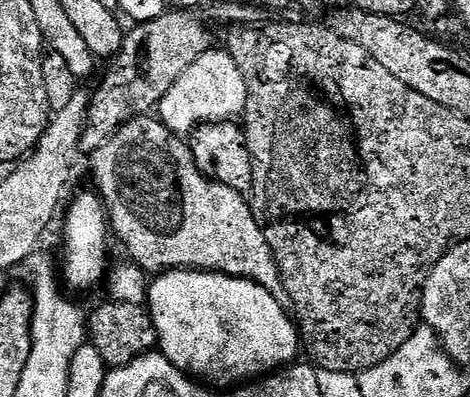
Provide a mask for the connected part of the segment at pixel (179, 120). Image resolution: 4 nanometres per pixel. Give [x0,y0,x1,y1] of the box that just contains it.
[159,51,249,135]

